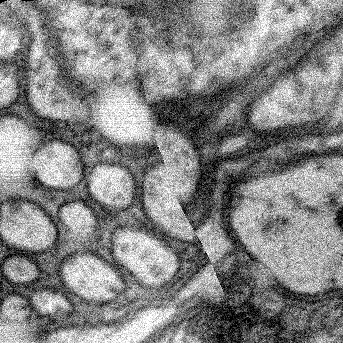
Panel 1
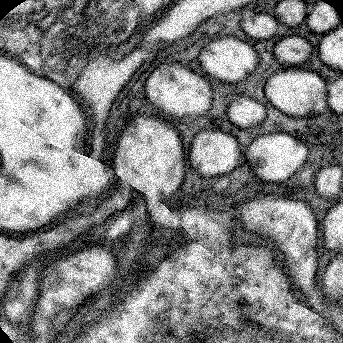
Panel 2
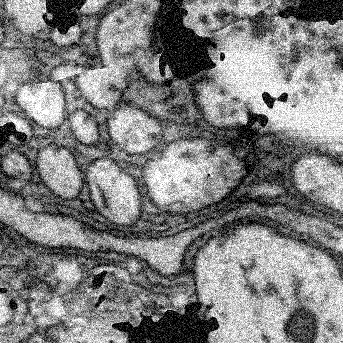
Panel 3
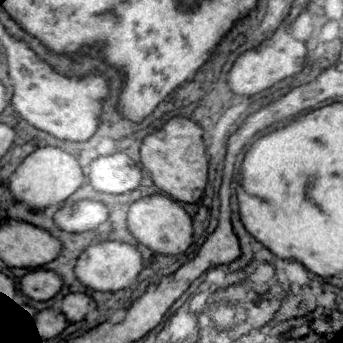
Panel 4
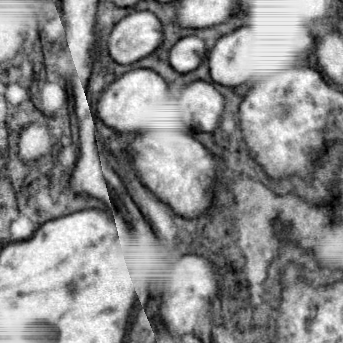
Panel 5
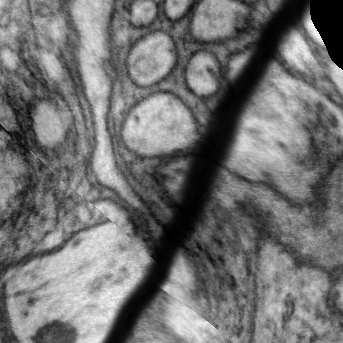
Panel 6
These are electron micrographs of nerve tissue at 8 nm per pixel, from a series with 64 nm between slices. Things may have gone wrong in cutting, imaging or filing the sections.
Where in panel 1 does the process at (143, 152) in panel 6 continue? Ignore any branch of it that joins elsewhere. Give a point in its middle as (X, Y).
(152, 261)

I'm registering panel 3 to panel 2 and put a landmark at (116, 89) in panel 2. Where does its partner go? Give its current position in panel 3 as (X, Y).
(157, 242)

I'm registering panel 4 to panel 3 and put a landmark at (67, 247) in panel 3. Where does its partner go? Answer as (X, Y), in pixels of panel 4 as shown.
(167, 313)

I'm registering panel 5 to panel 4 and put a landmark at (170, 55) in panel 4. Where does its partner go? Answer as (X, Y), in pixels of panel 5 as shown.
(258, 228)

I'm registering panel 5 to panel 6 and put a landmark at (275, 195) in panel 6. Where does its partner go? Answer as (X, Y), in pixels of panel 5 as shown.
(296, 201)

